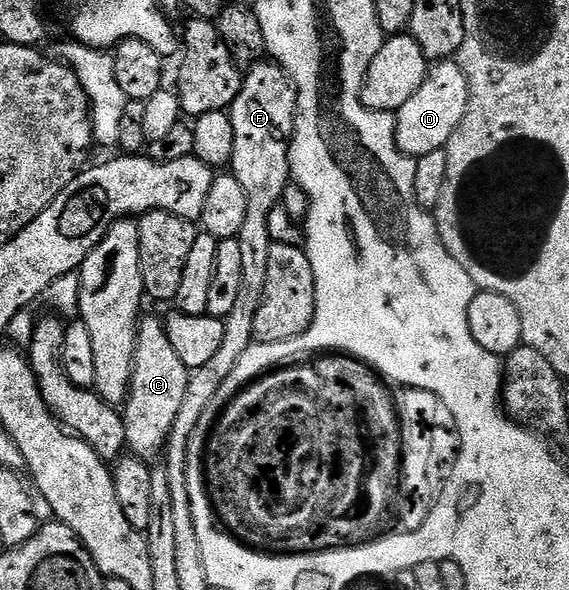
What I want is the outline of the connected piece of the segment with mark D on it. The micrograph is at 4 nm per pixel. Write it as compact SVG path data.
M436 61L428 68L426 81L418 85L418 93L394 112L396 116L396 144L404 155L418 160L426 153L445 150L454 137L454 129L466 117L468 104L468 82L466 73L462 73L459 63L455 61Z

